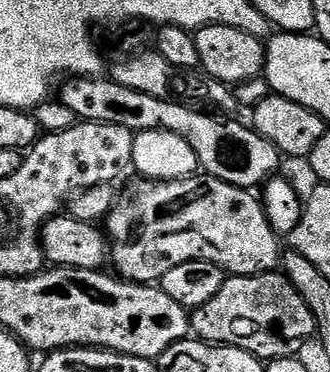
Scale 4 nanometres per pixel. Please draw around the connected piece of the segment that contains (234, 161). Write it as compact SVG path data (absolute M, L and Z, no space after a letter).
M72 77L64 85L60 95L58 91L59 102L64 103L66 109L74 109L77 120L122 125L133 133L142 131L178 133L183 139L190 141L201 168L214 179L221 179L235 187L256 189L256 186L259 188L268 183L281 170L280 150L270 145L270 141L266 141L266 137L258 134L247 122L244 124L232 119L236 117L224 118L174 99L146 97L146 93L126 89L104 77Z

